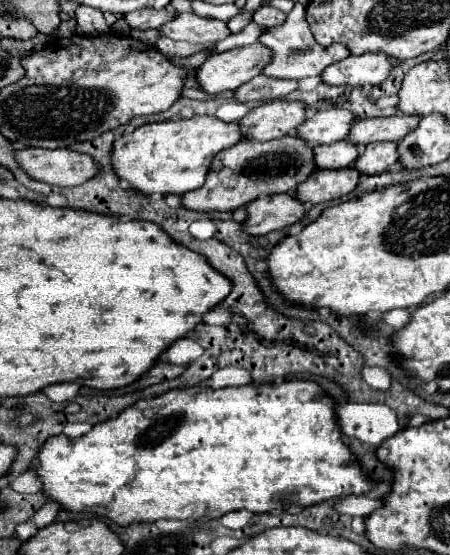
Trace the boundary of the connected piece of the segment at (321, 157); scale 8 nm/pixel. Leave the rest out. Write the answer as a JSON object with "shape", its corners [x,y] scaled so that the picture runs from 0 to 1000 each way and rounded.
{"shape":[[[762,252],[744,259],[713,259],[700,263],[700,299],[704,303],[771,303],[798,281],[793,263]]]}

